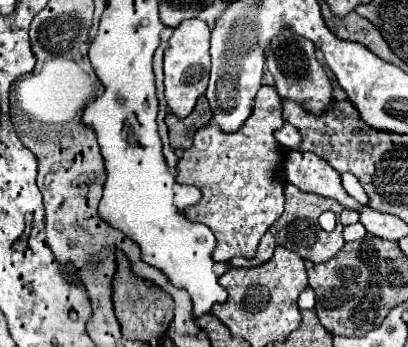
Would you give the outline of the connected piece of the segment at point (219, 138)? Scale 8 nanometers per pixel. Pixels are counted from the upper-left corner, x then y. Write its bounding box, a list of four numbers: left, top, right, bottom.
[176,86,284,262]

